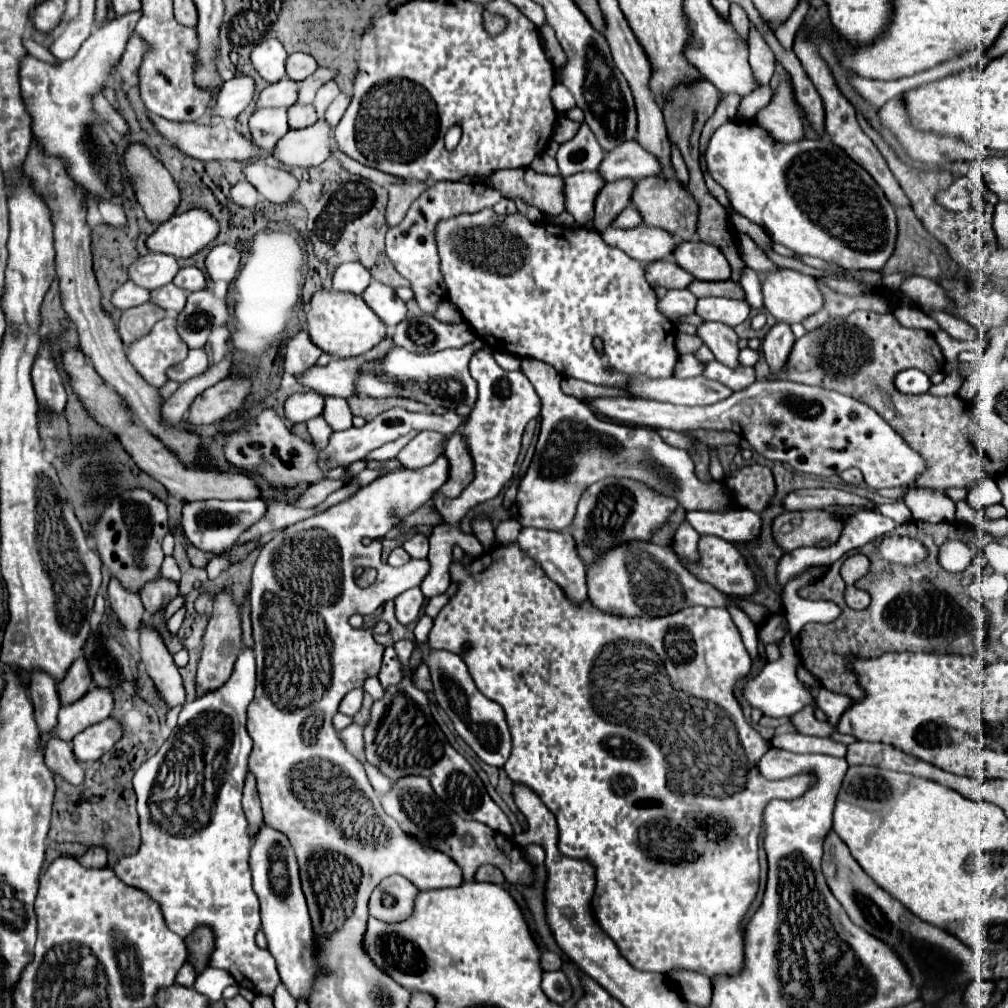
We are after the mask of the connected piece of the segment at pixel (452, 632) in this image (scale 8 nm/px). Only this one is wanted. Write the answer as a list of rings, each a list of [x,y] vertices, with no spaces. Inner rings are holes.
[[[516,542],[492,548],[490,552],[480,554],[478,558],[474,558],[468,566],[462,566],[460,562],[454,562],[452,568],[450,568],[450,572],[452,572],[452,580],[458,584],[458,592],[456,592],[456,596],[454,596],[454,598],[440,610],[440,614],[436,616],[434,626],[432,626],[432,630],[430,630],[430,636],[428,636],[430,646],[432,646],[432,648],[442,648],[442,650],[448,650],[448,652],[462,654],[462,644],[464,644],[464,642],[470,644],[470,650],[468,650],[462,658],[464,658],[464,662],[466,662],[466,666],[468,666],[468,670],[470,670],[470,674],[472,674],[472,678],[474,678],[478,690],[480,690],[484,696],[496,700],[496,702],[504,708],[504,712],[506,712],[506,720],[508,720],[508,728],[510,728],[510,734],[512,734],[512,754],[510,754],[508,762],[504,764],[504,770],[506,770],[506,774],[508,774],[510,780],[528,784],[534,792],[538,792],[538,796],[542,798],[542,802],[544,802],[544,804],[548,806],[548,810],[556,816],[556,822],[558,822],[558,850],[560,850],[564,856],[568,856],[568,858],[588,860],[588,862],[594,866],[594,870],[596,870],[596,892],[594,892],[591,904],[594,916],[596,916],[600,928],[614,940],[614,944],[618,946],[618,950],[622,952],[622,956],[626,956],[626,960],[628,960],[634,968],[638,968],[638,970],[650,970],[650,972],[662,972],[662,974],[668,974],[668,972],[672,972],[672,970],[694,970],[694,972],[700,972],[700,974],[708,976],[710,980],[714,980],[714,978],[718,978],[718,976],[730,976],[730,978],[732,978],[732,976],[738,976],[738,974],[742,972],[742,968],[744,968],[744,936],[746,936],[746,934],[744,934],[742,920],[744,920],[744,916],[746,916],[750,904],[752,904],[754,898],[756,898],[758,882],[760,882],[760,868],[758,868],[758,836],[760,836],[760,826],[762,826],[762,812],[764,812],[766,804],[768,804],[770,800],[774,800],[774,798],[780,798],[780,796],[782,796],[782,798],[798,798],[798,796],[802,796],[802,792],[806,792],[806,786],[812,784],[812,776],[802,774],[802,776],[796,776],[796,778],[786,778],[786,780],[772,782],[772,780],[762,778],[762,774],[758,772],[758,760],[766,754],[766,750],[770,748],[770,742],[764,740],[764,738],[762,738],[762,736],[760,736],[760,734],[758,734],[758,732],[744,720],[744,716],[742,716],[742,708],[740,708],[738,700],[736,700],[734,694],[732,694],[734,684],[736,684],[738,680],[742,680],[742,678],[748,676],[748,672],[750,672],[750,662],[752,662],[752,660],[750,660],[750,654],[746,652],[746,648],[744,648],[744,644],[742,644],[742,638],[740,638],[738,628],[736,628],[734,622],[730,620],[728,610],[726,610],[726,608],[690,606],[690,608],[686,608],[686,610],[680,610],[680,612],[670,614],[670,616],[664,616],[664,618],[646,618],[646,616],[644,616],[644,618],[620,618],[620,616],[608,616],[608,614],[604,614],[604,612],[596,612],[596,608],[592,608],[588,602],[582,604],[582,606],[578,608],[578,606],[574,606],[574,604],[570,604],[570,602],[566,600],[564,592],[562,592],[562,590],[560,590],[560,588],[558,588],[558,586],[556,586],[556,584],[542,572],[542,568],[540,568],[534,560],[530,560],[530,558],[518,548]],[[658,668],[662,670],[660,674],[664,674],[664,678],[668,680],[668,684],[660,684]],[[688,700],[692,700],[692,702],[696,700],[696,702],[704,704],[704,710],[698,710],[696,714],[694,714],[694,712],[688,714],[688,708],[694,710],[694,706],[688,706]],[[706,820],[718,820],[718,824],[726,824],[726,836],[716,836],[716,838],[708,840]]]

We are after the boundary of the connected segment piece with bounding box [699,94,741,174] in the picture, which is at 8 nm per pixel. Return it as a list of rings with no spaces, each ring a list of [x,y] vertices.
[[[723,94],[722,100],[720,100],[716,112],[706,122],[703,131],[699,139],[699,163],[701,171],[706,174],[708,172],[708,166],[706,166],[706,158],[704,158],[704,152],[707,147],[708,141],[712,134],[718,127],[727,121],[735,118],[737,107],[741,101],[741,97],[737,94]]]

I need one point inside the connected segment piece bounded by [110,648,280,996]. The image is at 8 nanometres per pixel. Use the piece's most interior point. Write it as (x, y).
(193, 860)

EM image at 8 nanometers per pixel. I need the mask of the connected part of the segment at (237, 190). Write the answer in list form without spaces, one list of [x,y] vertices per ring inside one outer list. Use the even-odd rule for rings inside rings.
[[[238,182],[236,186],[232,186],[230,196],[232,196],[234,204],[238,204],[242,208],[254,208],[258,202],[258,192],[248,182]]]

